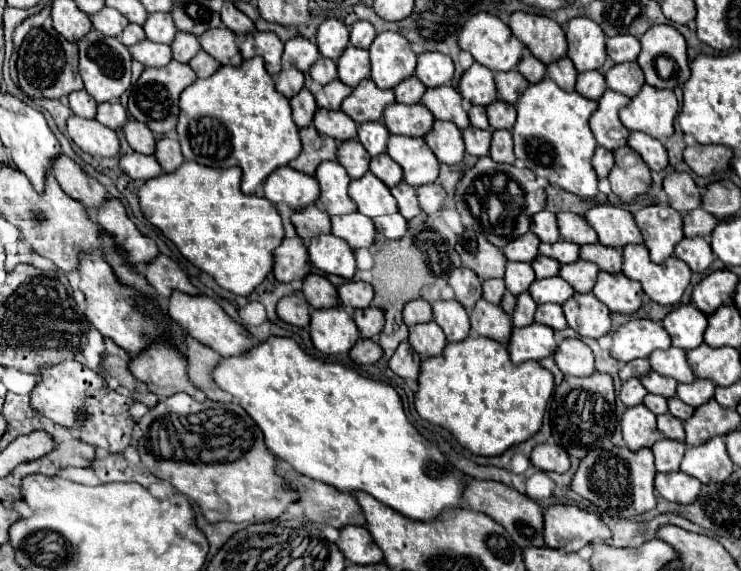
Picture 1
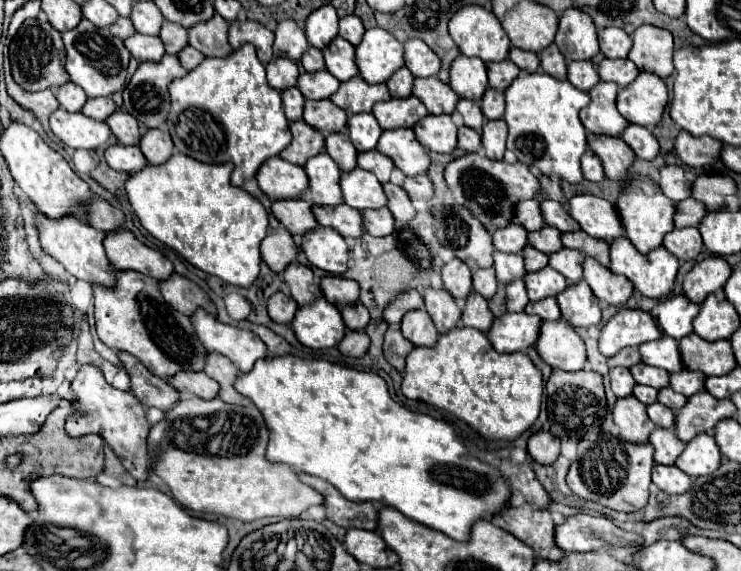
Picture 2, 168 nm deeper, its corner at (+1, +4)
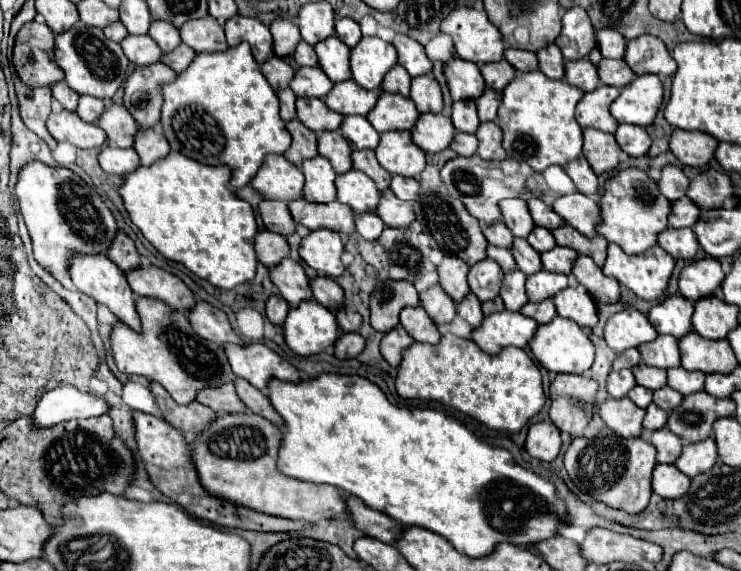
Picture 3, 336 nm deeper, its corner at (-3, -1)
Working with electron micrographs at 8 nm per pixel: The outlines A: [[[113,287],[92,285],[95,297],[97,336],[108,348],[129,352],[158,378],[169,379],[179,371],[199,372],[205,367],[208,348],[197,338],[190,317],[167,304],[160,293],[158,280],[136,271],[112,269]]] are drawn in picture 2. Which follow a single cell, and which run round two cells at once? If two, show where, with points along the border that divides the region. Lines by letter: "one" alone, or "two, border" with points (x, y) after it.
A: one

